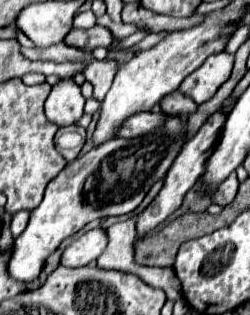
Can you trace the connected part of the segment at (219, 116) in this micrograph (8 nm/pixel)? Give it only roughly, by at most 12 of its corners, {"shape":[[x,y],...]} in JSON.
{"shape":[[233,99],[185,143],[163,189],[139,215],[141,237],[181,205],[205,171]]}

